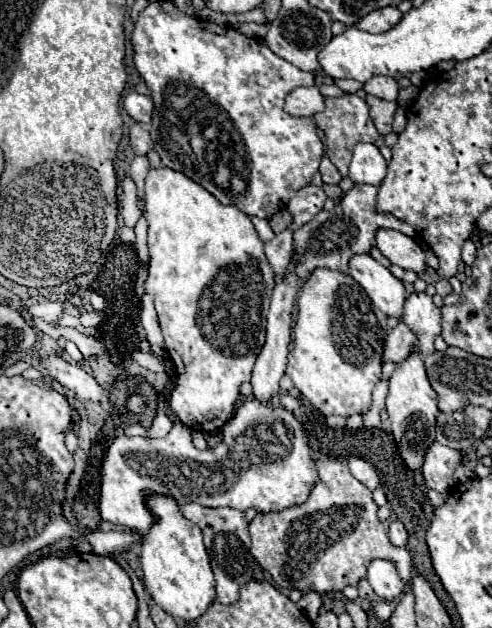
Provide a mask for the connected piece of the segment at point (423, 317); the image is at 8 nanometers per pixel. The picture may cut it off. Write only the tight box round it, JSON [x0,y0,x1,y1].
[403,292,441,356]

